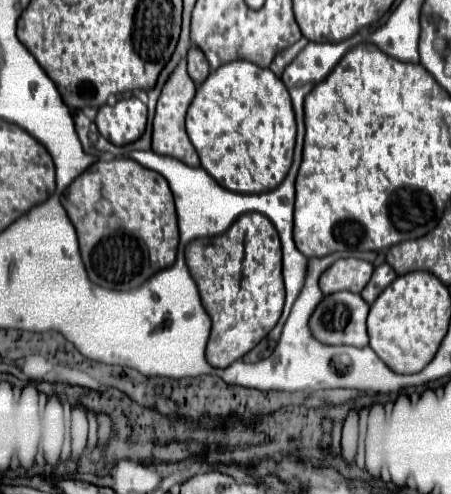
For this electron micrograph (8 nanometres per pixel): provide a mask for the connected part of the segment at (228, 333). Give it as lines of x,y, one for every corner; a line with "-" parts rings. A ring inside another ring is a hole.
244,213
226,233
192,241
186,247
186,261
212,319
206,359
214,367
228,367
254,349
282,315
284,281
278,231
262,213

